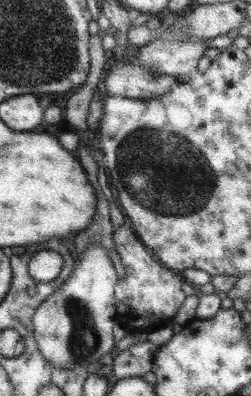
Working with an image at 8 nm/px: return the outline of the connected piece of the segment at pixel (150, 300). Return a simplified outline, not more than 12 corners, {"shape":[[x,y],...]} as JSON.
{"shape":[[132,228],[114,231],[126,274],[115,286],[120,324],[141,331],[172,320],[183,278]]}

